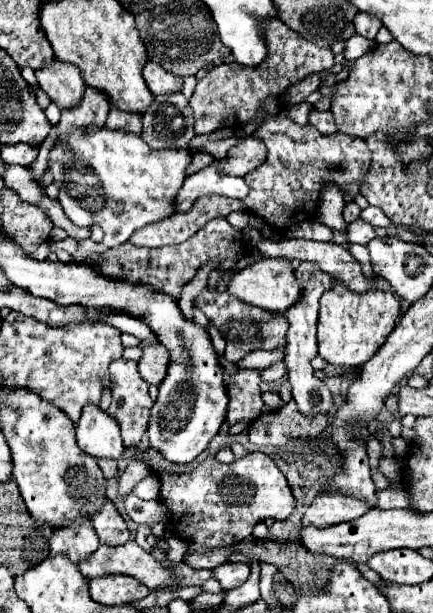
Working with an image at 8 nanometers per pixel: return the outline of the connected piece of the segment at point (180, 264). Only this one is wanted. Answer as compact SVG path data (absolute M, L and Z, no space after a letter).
M226 218L210 220L202 230L198 230L190 240L176 244L176 246L162 246L162 248L140 248L134 244L122 244L116 248L108 248L98 254L92 268L96 268L102 276L112 280L126 280L130 284L148 284L154 292L164 292L174 300L180 300L180 292L184 284L188 284L198 268L208 262L224 262L224 260L238 260L252 252L250 244L244 240L242 232L232 228Z

